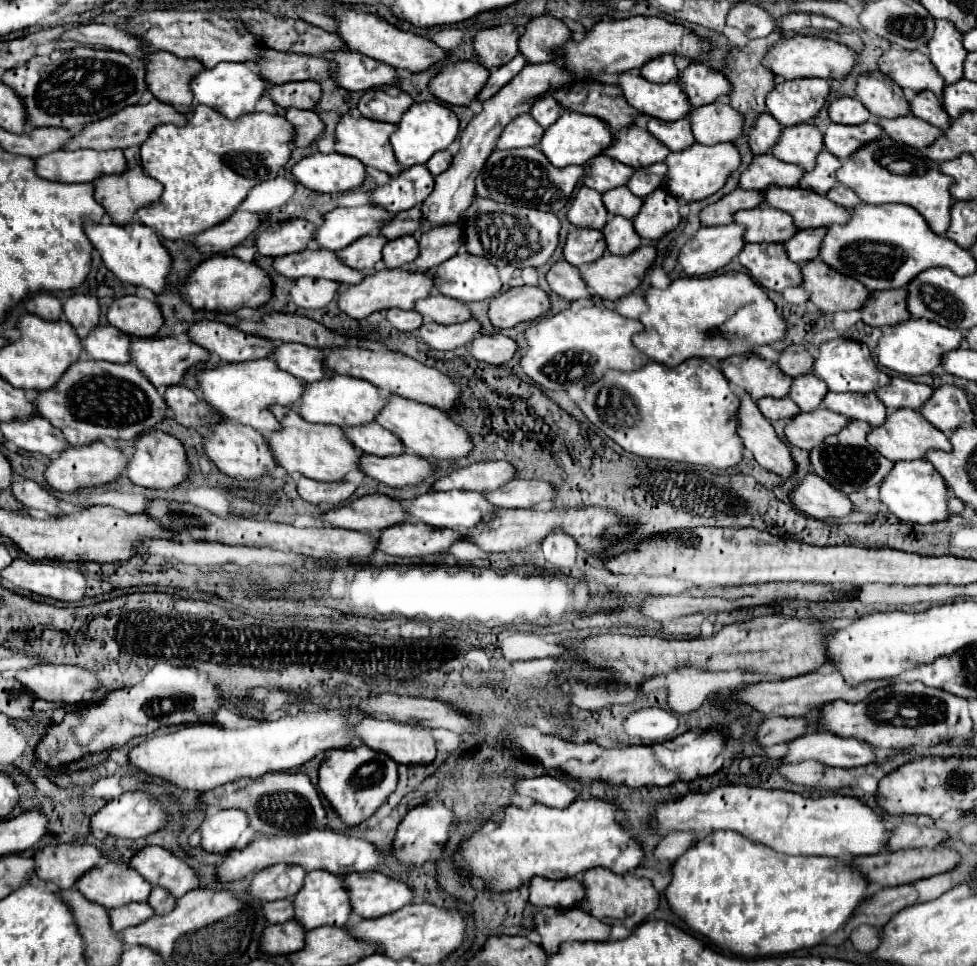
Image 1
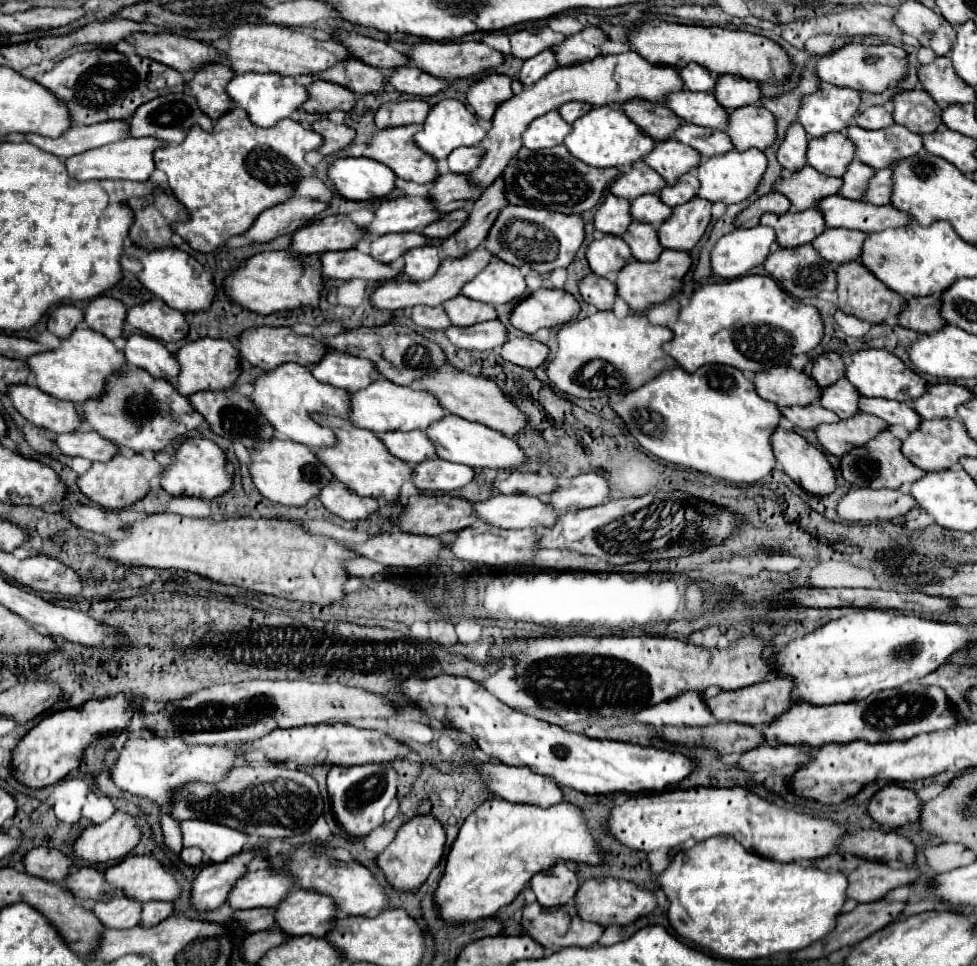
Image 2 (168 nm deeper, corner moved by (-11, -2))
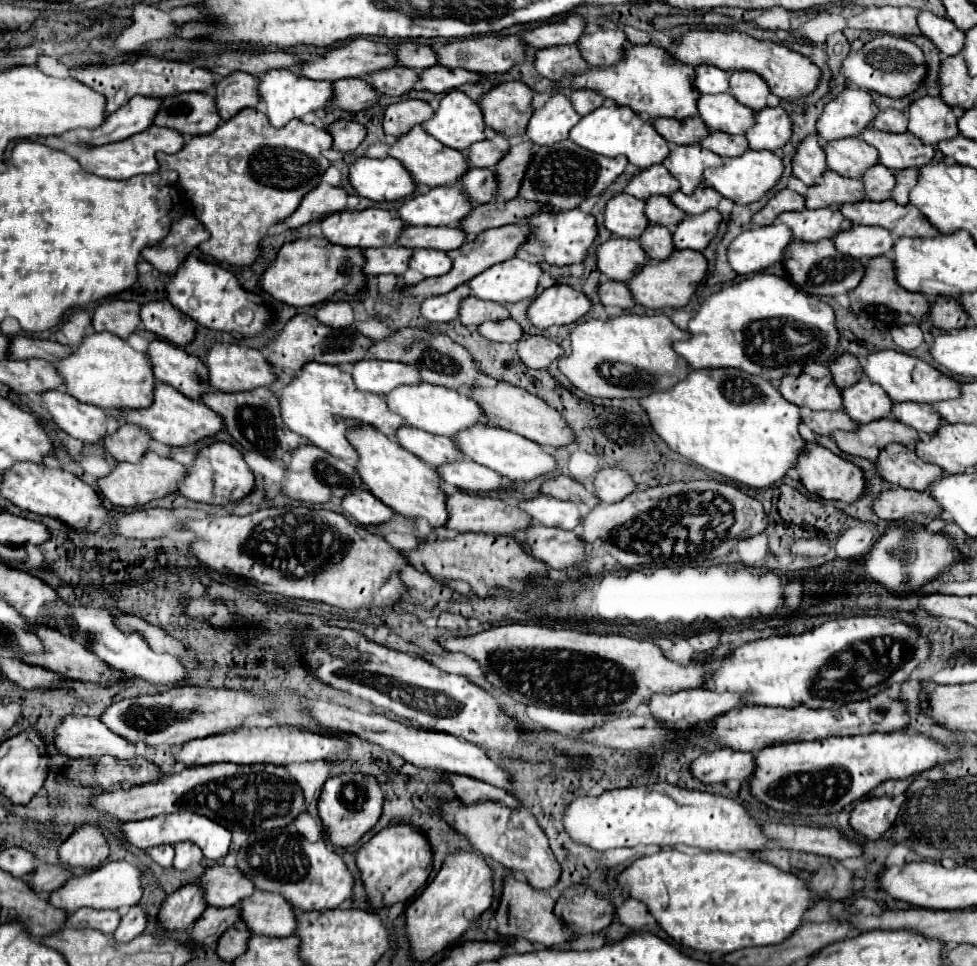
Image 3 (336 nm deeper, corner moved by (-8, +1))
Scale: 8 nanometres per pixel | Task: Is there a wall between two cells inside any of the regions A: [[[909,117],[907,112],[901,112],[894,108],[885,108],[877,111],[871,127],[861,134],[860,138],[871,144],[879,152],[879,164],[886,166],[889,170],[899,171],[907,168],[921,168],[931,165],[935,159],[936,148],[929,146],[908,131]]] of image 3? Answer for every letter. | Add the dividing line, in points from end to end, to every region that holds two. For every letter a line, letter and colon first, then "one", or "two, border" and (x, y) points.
A: two, border (871, 127), (894, 133), (907, 131)

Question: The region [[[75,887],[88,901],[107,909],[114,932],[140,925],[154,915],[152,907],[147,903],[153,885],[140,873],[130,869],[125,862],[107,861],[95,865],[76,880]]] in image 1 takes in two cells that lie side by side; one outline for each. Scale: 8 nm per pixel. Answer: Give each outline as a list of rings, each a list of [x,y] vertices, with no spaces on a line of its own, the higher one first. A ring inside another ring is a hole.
[[[107,861],[86,871],[75,887],[88,901],[113,909],[130,902],[147,902],[153,885],[125,862]]]
[[[130,902],[107,911],[114,932],[140,925],[154,915],[152,907],[147,902]]]

